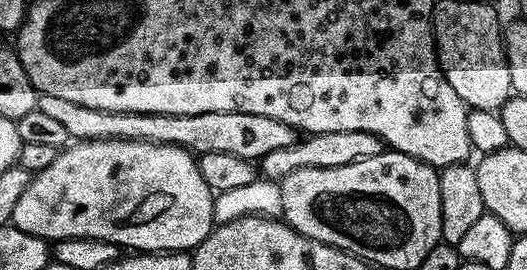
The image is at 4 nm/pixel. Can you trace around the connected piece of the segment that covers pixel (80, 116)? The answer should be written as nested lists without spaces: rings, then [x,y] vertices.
[[[39,94],[37,109],[44,112],[50,118],[55,119],[66,131],[70,134],[71,139],[80,142],[95,142],[96,140],[112,140],[118,138],[120,141],[132,142],[151,142],[157,146],[179,146],[184,150],[190,151],[191,154],[197,156],[199,154],[207,154],[208,152],[226,152],[228,156],[240,156],[241,158],[248,158],[251,160],[261,160],[264,156],[268,156],[268,152],[277,152],[280,148],[288,148],[295,142],[299,141],[299,131],[293,130],[291,126],[280,124],[278,120],[271,120],[268,116],[252,116],[244,112],[204,112],[200,116],[164,116],[163,114],[120,114],[118,112],[100,112],[94,108],[84,108],[82,104],[72,104],[72,100],[64,100],[57,96],[48,96],[47,94]]]

